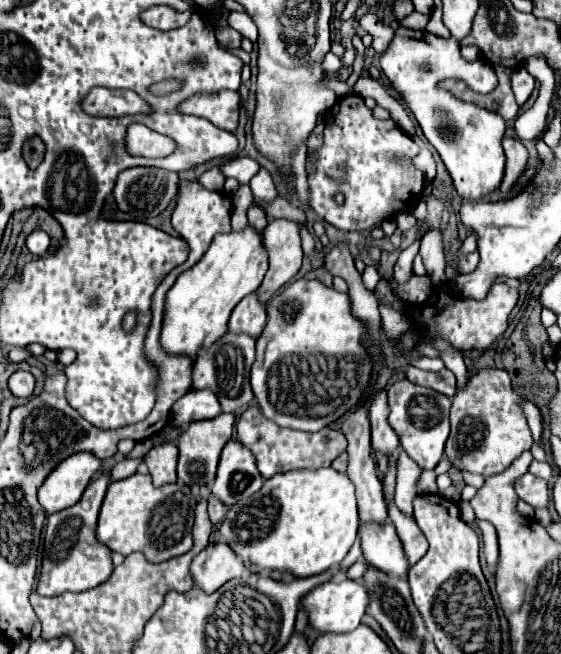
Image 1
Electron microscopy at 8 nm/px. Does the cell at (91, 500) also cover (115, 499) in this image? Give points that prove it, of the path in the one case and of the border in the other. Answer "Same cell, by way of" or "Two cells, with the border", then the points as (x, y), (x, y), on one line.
Two cells, with the border (111, 480), (100, 510), (96, 538), (102, 544), (108, 546), (113, 553)

